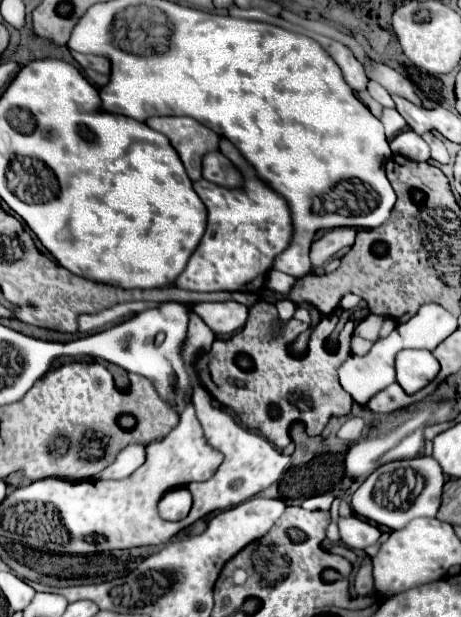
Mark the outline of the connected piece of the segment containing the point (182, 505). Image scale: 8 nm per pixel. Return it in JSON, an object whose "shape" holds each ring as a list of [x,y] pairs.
{"shape":[[[181,487],[181,489],[171,489],[163,495],[159,501],[159,515],[165,521],[181,521],[187,517],[191,509],[191,493]]]}

